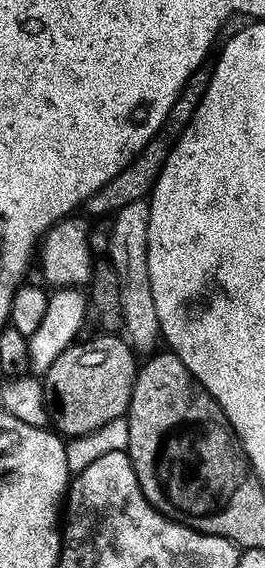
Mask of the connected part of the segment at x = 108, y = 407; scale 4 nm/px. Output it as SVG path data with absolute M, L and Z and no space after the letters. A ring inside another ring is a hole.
M104 336L108 337L92 337L89 341L77 340L62 351L58 359L50 364L48 372L43 374L47 396L54 402L55 428L65 438L94 433L104 424L123 418L128 412L136 382L137 354L123 336Z

